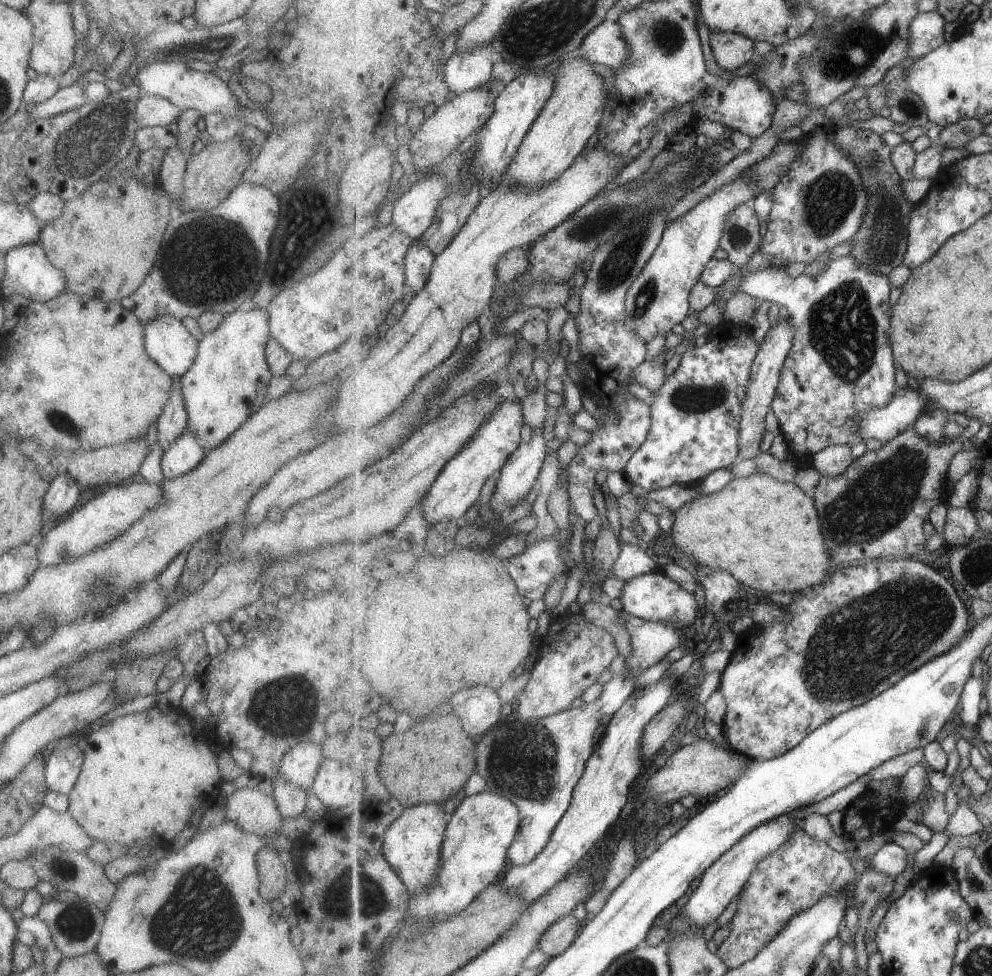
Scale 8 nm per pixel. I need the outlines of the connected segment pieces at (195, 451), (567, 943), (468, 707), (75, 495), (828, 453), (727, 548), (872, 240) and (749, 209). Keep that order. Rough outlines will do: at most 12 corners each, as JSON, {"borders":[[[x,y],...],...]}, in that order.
{"borders":[[[186,429],[163,454],[164,478],[190,472],[207,450]],[[570,914],[547,932],[540,949],[564,954],[585,929]],[[490,686],[452,698],[472,736],[502,722],[505,702]],[[58,474],[44,495],[55,521],[76,508],[82,491],[71,475]],[[832,445],[812,462],[822,476],[839,477],[856,462],[850,445]],[[768,473],[674,514],[674,546],[744,586],[836,571],[816,499]],[[850,126],[832,140],[871,194],[852,255],[892,274],[908,252],[910,213],[895,148]],[[752,203],[731,212],[721,246],[738,268],[761,250],[762,220]]]}

